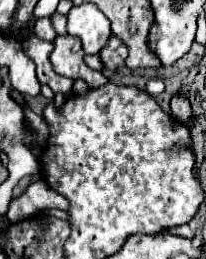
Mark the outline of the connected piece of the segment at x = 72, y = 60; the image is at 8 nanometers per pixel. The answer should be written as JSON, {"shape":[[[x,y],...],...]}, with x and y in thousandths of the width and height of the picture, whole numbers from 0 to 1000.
{"shape":[[[277,139],[257,154],[257,201],[238,208],[248,255],[277,286],[325,293],[345,309],[413,309],[432,340],[461,332],[500,332],[519,317],[519,293],[500,278],[442,270],[413,239],[403,239],[403,185],[383,178],[383,154],[364,139]]]}

